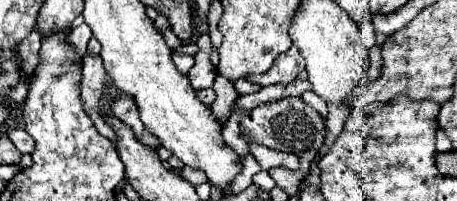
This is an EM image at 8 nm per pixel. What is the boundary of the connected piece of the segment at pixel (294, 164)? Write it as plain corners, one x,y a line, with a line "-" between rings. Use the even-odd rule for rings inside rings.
249,142
249,152
257,158
257,162
261,164
263,170
269,170
273,166
289,166
291,170
299,168
299,158
295,154
271,150
271,148
257,144
257,142

